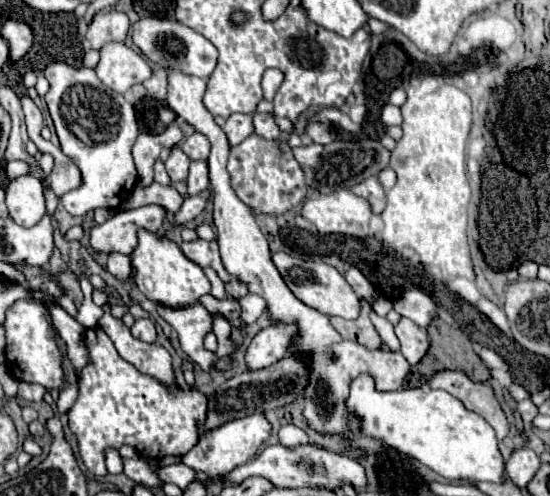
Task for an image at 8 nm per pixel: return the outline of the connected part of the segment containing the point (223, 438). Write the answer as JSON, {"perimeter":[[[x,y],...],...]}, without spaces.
{"perimeter":[[[262,413],[248,415],[244,419],[236,419],[206,431],[204,437],[198,441],[198,445],[186,455],[182,455],[182,463],[194,467],[196,473],[206,473],[206,477],[222,477],[234,471],[236,467],[248,463],[256,455],[258,447],[268,439],[268,435],[270,435],[270,425],[264,419],[264,415]]]}

